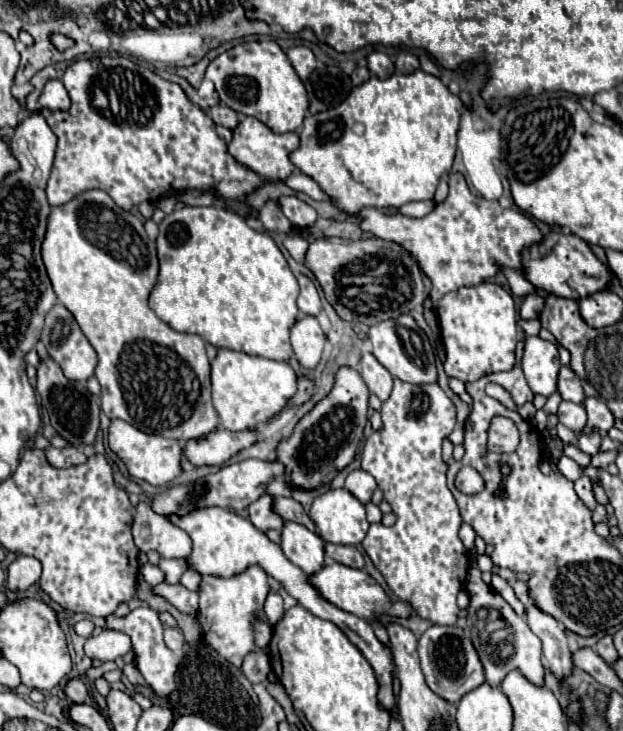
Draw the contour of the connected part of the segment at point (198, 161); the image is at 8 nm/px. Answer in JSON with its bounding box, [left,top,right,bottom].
[42,58,264,210]

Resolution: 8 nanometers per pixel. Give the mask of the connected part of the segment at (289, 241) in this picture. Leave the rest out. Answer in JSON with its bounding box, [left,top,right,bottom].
[284,234,308,262]

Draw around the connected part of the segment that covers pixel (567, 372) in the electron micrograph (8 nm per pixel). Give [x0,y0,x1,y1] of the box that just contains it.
[558,366,586,404]

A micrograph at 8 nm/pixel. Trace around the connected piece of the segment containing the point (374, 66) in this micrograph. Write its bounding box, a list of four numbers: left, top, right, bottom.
[368,52,396,78]

